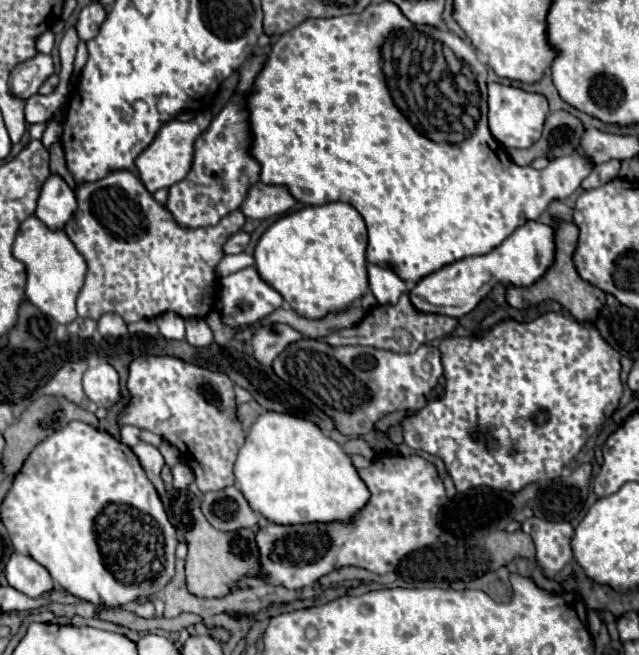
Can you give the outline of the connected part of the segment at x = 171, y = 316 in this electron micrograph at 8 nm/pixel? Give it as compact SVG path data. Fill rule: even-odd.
M166 312L166 314L158 316L156 324L158 324L158 328L160 328L164 338L184 340L184 336L186 336L186 332L184 332L184 318L180 318L174 312Z

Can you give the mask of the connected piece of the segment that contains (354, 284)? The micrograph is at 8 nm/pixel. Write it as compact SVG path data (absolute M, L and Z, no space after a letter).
M330 202L322 206L306 206L302 210L290 212L276 220L260 238L254 250L256 268L260 276L276 288L282 298L292 306L298 316L304 318L324 318L332 312L342 312L352 306L354 300L364 296L368 290L368 270L366 270L366 224L356 208L344 202Z

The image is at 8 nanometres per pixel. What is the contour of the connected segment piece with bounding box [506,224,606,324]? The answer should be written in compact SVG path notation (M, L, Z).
M556 224L556 260L554 260L554 266L550 268L550 272L546 272L546 276L542 280L538 280L536 284L530 286L530 296L528 296L528 304L524 300L524 288L514 288L510 286L508 292L506 292L506 300L512 308L518 308L518 310L524 310L526 306L536 306L544 300L556 300L560 302L578 322L596 322L596 316L598 312L604 308L606 304L606 294L590 284L586 284L578 272L576 272L576 266L572 262L572 256L574 256L574 250L576 250L576 244L578 244L578 228L574 224Z

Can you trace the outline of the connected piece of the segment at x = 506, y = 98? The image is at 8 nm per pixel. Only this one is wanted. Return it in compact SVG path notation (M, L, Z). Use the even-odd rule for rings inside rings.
M490 82L488 84L488 122L492 136L506 148L528 148L542 134L542 126L548 114L548 100L534 92Z

